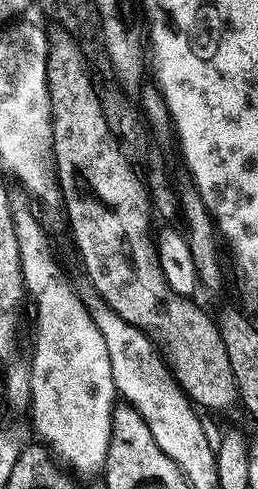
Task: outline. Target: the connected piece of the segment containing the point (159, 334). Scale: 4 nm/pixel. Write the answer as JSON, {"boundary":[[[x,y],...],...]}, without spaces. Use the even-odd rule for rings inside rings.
{"boundary":[[[63,32],[60,38],[52,37],[50,39],[51,52],[47,59],[47,83],[49,84],[51,96],[51,127],[53,128],[53,148],[55,149],[55,173],[59,179],[59,190],[61,193],[61,200],[63,205],[67,208],[67,220],[71,224],[71,238],[75,241],[75,246],[79,249],[79,258],[83,261],[83,270],[87,273],[87,278],[91,281],[93,289],[99,293],[98,301],[102,305],[107,306],[113,312],[117,312],[117,316],[121,316],[121,320],[125,320],[129,324],[139,327],[140,330],[153,336],[154,341],[160,347],[165,346],[171,350],[170,370],[173,373],[176,381],[179,382],[179,387],[185,391],[187,397],[195,403],[196,407],[207,410],[227,410],[231,405],[239,402],[239,394],[237,388],[237,380],[234,379],[232,365],[229,364],[228,353],[225,350],[225,343],[221,338],[221,332],[218,331],[218,324],[216,319],[206,314],[201,307],[198,306],[197,301],[190,297],[183,298],[177,293],[170,290],[169,284],[166,282],[165,276],[162,274],[161,264],[158,262],[158,254],[156,252],[156,243],[153,239],[153,232],[151,236],[151,220],[153,218],[153,208],[149,203],[148,195],[139,187],[139,182],[135,179],[135,172],[127,163],[125,155],[119,151],[121,147],[120,141],[115,137],[115,133],[109,128],[109,124],[105,120],[105,112],[101,112],[101,102],[95,92],[95,82],[91,74],[87,71],[87,62],[84,51],[81,49],[78,41],[70,33]]]}

